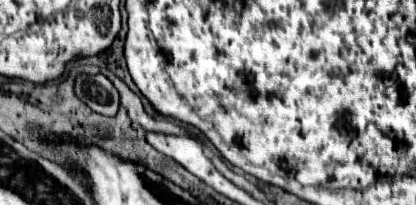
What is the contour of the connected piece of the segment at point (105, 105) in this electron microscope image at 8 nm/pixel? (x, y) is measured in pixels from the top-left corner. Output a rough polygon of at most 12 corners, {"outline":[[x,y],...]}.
{"outline":[[79,74],[75,96],[103,116],[119,110],[119,92],[103,74]]}

